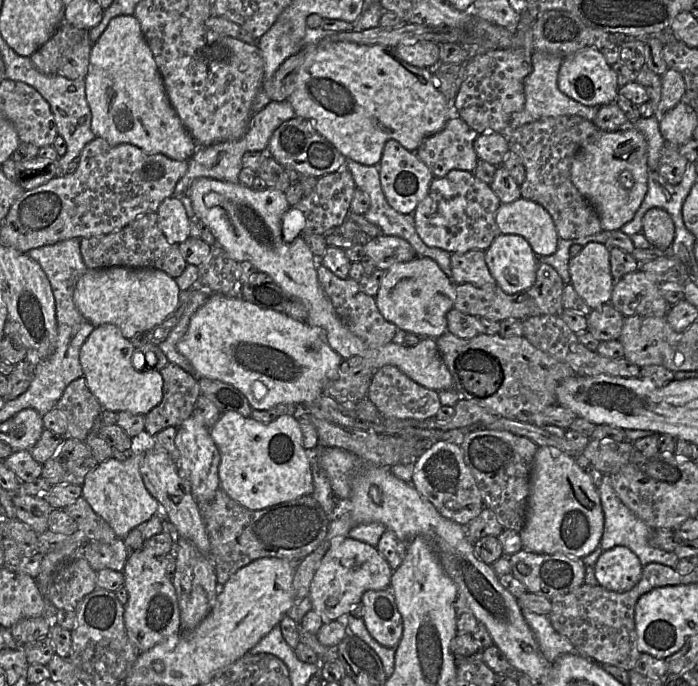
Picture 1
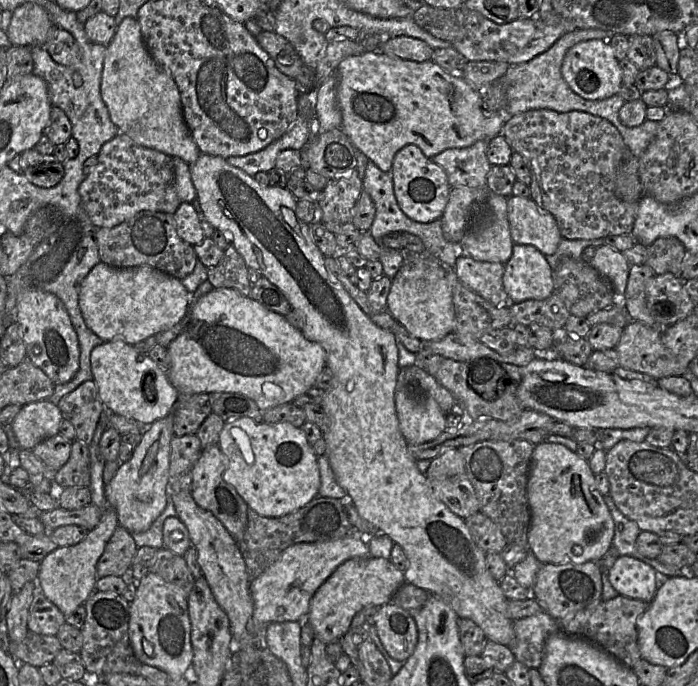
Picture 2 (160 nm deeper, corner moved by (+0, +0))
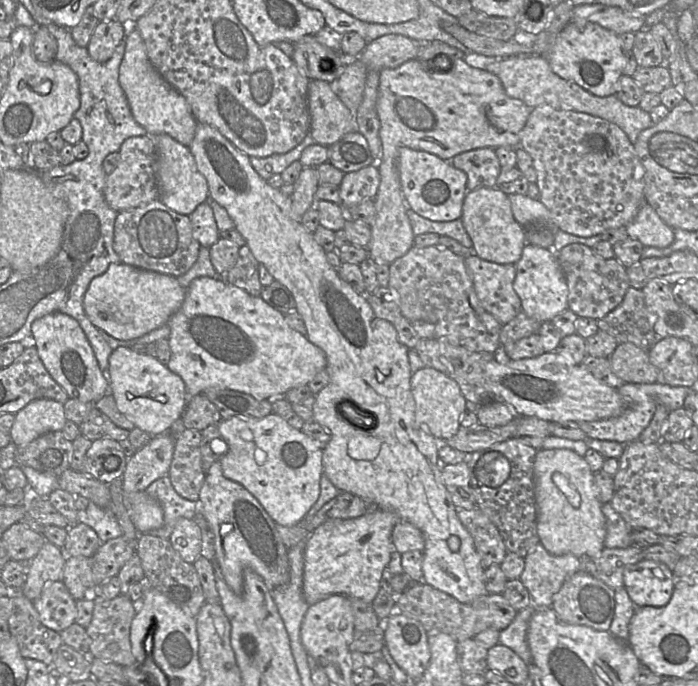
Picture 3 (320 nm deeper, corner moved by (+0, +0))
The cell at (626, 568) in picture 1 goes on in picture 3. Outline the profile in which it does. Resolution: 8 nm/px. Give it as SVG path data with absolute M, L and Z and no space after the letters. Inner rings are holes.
M649 559L628 565L623 572L623 588L637 608L668 604L675 581L665 564Z

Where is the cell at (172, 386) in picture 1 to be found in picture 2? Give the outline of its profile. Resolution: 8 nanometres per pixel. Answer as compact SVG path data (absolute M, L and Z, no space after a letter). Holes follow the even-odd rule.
M207 393L179 394L172 411L175 436L196 434L204 420L212 413Z

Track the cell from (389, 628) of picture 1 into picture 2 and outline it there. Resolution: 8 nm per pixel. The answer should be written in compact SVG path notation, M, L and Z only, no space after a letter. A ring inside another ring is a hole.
M389 602L378 608L374 627L388 654L405 662L418 642L418 629L413 616L405 609Z

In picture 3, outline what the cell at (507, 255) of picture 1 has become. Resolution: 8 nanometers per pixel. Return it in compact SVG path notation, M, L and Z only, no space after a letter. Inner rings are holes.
M526 243L515 268L513 288L521 300L522 311L527 316L543 323L568 309L568 286L553 251Z

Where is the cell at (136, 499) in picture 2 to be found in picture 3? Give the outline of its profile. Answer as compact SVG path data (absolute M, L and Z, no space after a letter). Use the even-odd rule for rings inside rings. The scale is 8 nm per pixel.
M207 276L195 278L189 287L186 288L185 299L181 307L172 315L168 324L170 328L169 345L171 357L167 368L179 375L184 381L187 404L192 397L203 393L205 389L210 387L235 390L251 395L256 400L270 400L273 402L275 398L283 398L282 396L285 396L289 390L307 385L327 365L324 352L312 344L306 336L291 329L285 321L283 314L269 306L260 296L252 296L243 289L227 283L225 280L217 280Z

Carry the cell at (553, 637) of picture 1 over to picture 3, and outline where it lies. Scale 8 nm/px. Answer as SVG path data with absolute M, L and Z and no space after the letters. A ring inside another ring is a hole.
M530 605L517 612L513 621L499 631L499 643L514 651L525 664L532 663L532 655L527 642L529 621L534 612L539 609Z

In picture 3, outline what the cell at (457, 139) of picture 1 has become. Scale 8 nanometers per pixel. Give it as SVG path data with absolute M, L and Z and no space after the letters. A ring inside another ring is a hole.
M484 147L462 152L445 161L466 173L467 191L481 187L496 187L501 165L493 148Z

